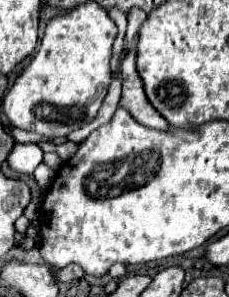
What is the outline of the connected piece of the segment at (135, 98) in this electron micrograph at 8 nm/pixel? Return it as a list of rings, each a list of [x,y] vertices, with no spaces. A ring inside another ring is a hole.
[[[130,47],[122,67],[120,67],[120,77],[122,77],[122,97],[120,97],[120,105],[142,125],[150,127],[150,129],[160,129],[160,131],[168,131],[170,125],[166,123],[166,119],[162,119],[162,115],[158,115],[158,111],[154,111],[154,107],[150,105],[150,101],[144,95],[144,87],[140,81],[140,75],[136,71],[136,49]]]

